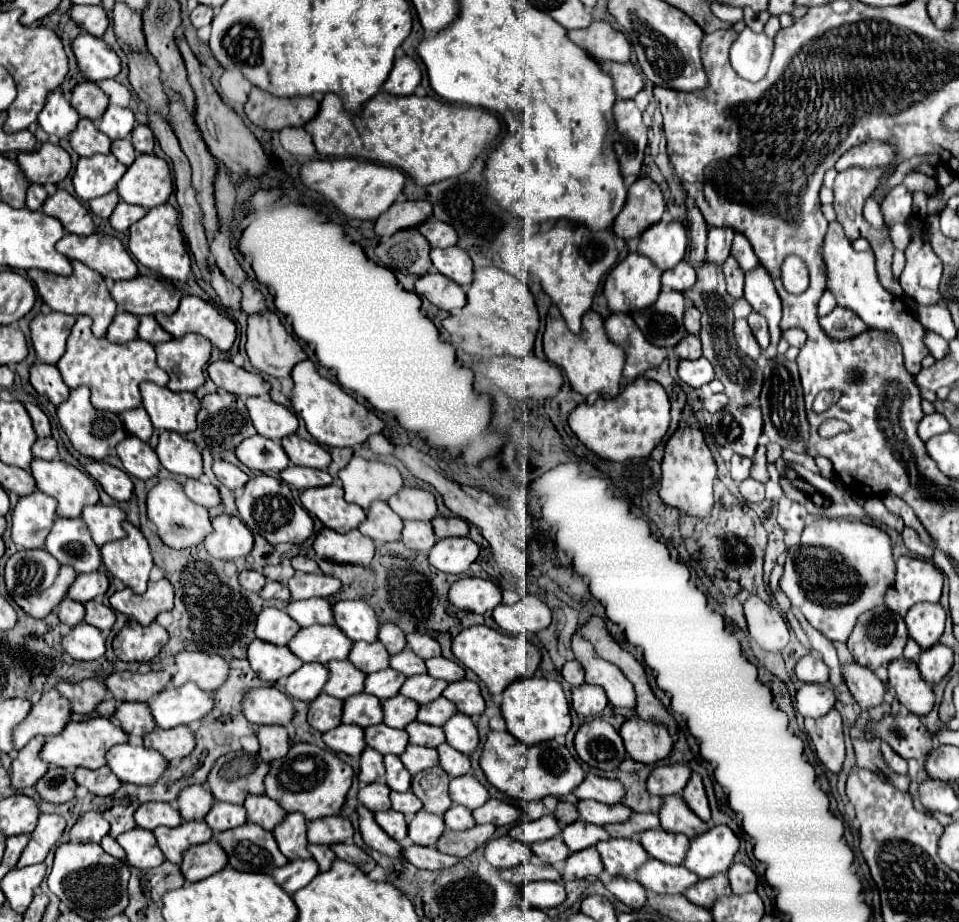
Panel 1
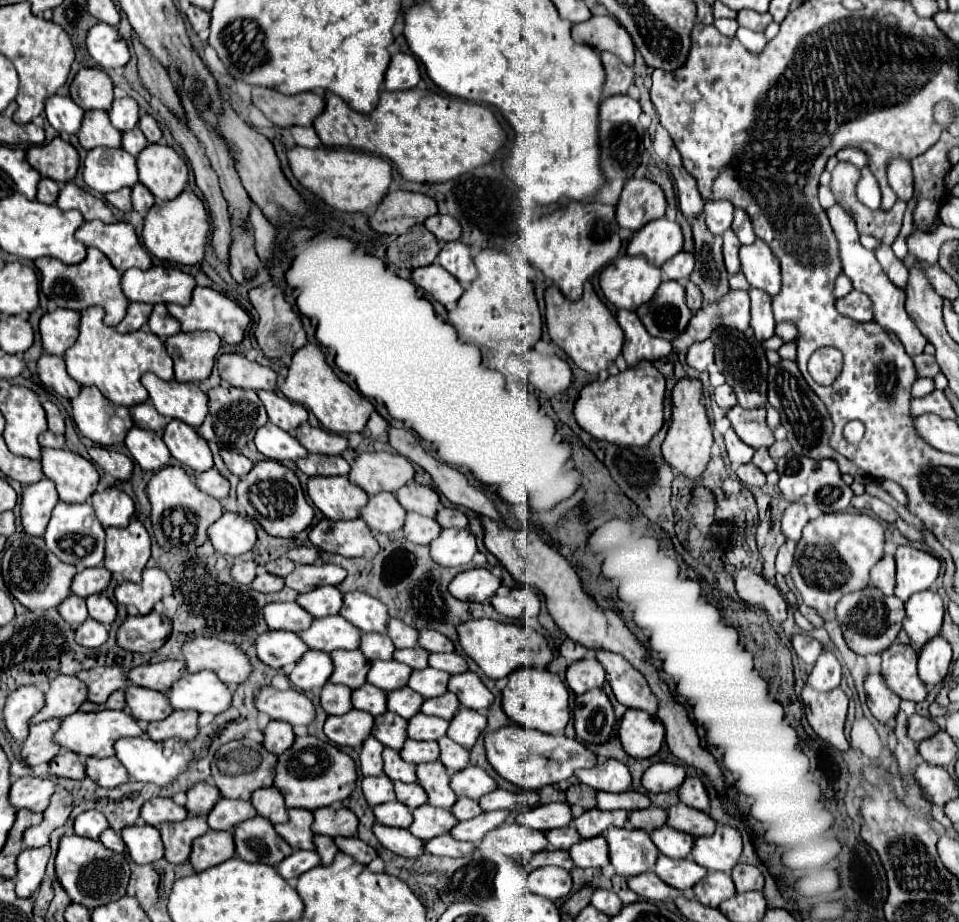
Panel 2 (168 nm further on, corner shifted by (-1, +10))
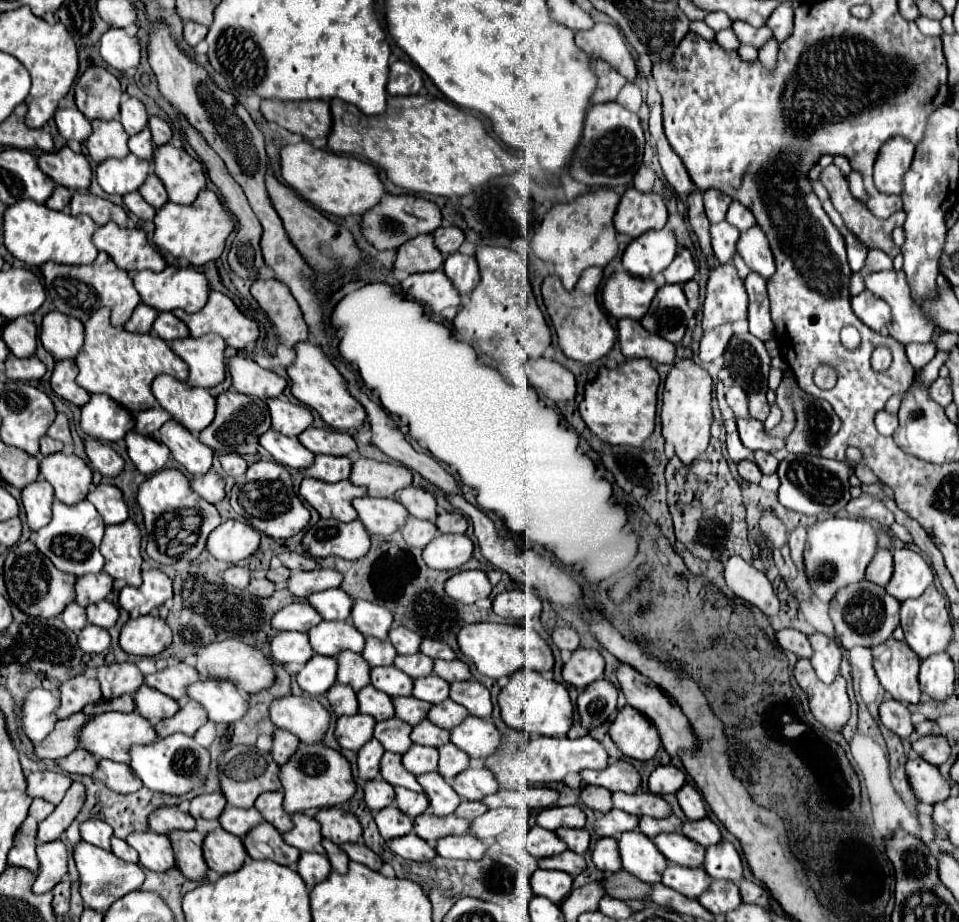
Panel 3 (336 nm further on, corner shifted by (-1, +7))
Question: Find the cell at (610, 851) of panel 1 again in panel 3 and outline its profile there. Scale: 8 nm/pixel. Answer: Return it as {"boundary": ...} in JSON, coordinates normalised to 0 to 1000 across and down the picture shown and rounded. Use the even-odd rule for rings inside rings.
{"boundary":[[[658,900],[650,902],[643,913],[652,946],[675,959],[689,954],[689,946],[696,941],[696,931],[685,922],[679,909],[673,909],[666,900]]]}

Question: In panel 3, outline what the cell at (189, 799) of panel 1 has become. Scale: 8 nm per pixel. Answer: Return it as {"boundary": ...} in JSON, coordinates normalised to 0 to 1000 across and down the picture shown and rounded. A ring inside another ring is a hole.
{"boundary":[[[222,859],[222,861],[208,861],[199,868],[197,874],[197,883],[201,887],[216,887],[216,889],[224,889],[230,885],[233,876],[235,876],[237,868],[230,859]]]}

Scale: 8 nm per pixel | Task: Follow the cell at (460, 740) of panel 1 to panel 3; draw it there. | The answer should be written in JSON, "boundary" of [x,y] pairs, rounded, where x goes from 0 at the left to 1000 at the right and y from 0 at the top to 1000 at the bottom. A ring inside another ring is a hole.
{"boundary":[[[487,777],[470,792],[470,805],[477,807],[491,822],[508,822],[520,809],[522,796],[512,781]]]}

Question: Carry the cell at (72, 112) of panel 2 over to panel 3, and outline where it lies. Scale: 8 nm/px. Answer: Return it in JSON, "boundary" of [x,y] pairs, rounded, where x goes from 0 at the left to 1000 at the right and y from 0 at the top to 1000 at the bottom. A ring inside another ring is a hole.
{"boundary":[[[62,117],[55,128],[57,128],[57,134],[59,134],[64,148],[70,152],[76,150],[76,152],[89,154],[91,148],[95,145],[93,130],[80,117]]]}

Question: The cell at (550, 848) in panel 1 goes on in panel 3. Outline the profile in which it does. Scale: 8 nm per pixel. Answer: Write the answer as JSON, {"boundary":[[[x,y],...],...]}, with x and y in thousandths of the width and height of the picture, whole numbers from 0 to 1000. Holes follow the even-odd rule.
{"boundary":[[[585,898],[585,900],[581,900],[581,907],[585,911],[589,911],[591,920],[597,922],[600,926],[604,926],[604,928],[610,928],[612,922],[614,922],[614,918],[616,918],[616,907],[614,907],[612,898],[606,898],[606,900]]]}

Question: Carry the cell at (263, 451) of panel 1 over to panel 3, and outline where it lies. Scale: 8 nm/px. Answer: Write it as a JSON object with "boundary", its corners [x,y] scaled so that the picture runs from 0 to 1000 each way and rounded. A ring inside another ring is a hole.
{"boundary":[[[278,466],[272,475],[270,482],[285,495],[287,501],[301,505],[301,508],[322,508],[326,503],[328,492],[322,490],[310,475],[295,473],[293,469]]]}

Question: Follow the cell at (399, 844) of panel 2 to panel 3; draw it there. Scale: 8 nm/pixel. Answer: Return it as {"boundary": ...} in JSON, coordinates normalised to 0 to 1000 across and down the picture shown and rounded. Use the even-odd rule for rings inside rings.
{"boundary":[[[431,902],[418,907],[418,909],[410,909],[404,913],[406,922],[422,933],[431,933],[431,935],[447,935],[454,931],[454,922],[452,918],[447,918],[443,911],[439,911],[437,907],[433,907]]]}

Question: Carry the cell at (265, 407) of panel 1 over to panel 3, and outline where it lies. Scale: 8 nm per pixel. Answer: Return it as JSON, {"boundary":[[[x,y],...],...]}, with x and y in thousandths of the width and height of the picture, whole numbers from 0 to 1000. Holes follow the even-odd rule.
{"boundary":[[[281,432],[278,440],[283,447],[285,466],[297,473],[312,473],[316,466],[320,466],[326,460],[324,445],[314,438],[303,438],[301,434],[293,432]]]}

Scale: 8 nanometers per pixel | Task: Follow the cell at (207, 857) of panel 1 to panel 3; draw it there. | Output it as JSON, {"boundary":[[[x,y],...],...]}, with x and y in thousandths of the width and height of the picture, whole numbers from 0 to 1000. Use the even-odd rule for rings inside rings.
{"boundary":[[[224,898],[212,911],[212,931],[226,948],[239,948],[251,941],[258,926],[249,907],[243,907],[233,898]]]}

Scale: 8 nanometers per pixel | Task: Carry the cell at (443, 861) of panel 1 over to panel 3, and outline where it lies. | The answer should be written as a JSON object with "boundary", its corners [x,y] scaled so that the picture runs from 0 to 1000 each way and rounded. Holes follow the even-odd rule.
{"boundary":[[[491,905],[458,909],[452,920],[462,931],[479,931],[479,933],[497,933],[506,926],[506,915]]]}

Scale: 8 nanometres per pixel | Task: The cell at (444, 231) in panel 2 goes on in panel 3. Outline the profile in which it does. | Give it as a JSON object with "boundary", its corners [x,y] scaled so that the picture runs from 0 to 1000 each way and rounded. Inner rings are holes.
{"boundary":[[[458,245],[458,247],[452,252],[452,258],[454,258],[454,267],[456,267],[462,275],[477,273],[479,267],[483,265],[483,260],[485,260],[481,247],[477,247],[477,245]]]}

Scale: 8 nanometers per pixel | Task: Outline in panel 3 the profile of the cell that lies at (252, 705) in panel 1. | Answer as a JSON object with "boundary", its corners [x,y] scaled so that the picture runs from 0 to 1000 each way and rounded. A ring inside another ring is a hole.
{"boundary":[[[293,755],[281,766],[283,783],[289,790],[297,790],[314,805],[333,805],[343,790],[343,772],[324,757]]]}

